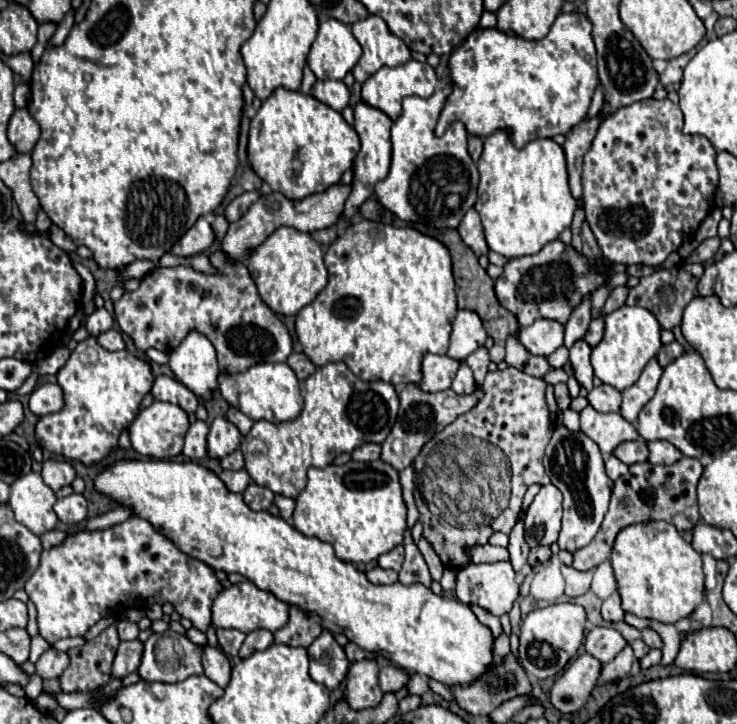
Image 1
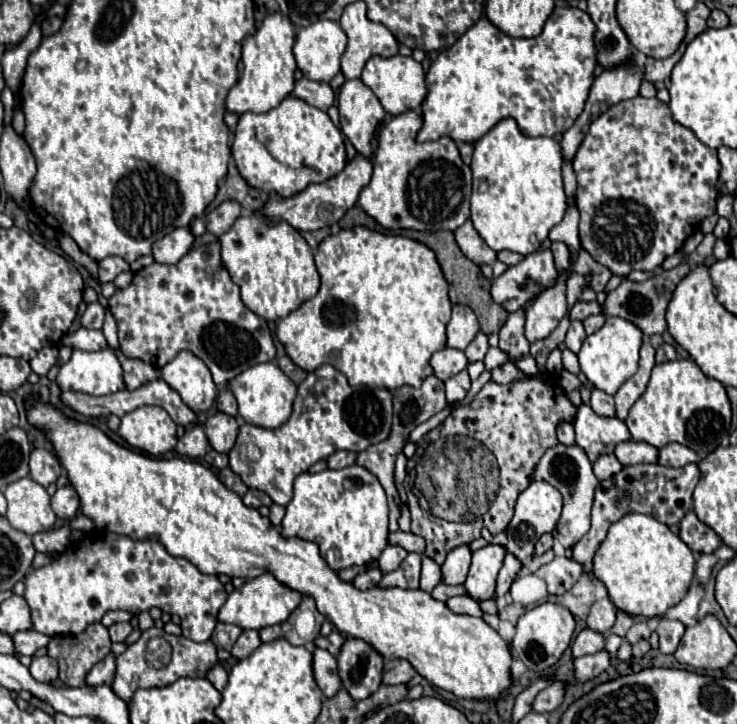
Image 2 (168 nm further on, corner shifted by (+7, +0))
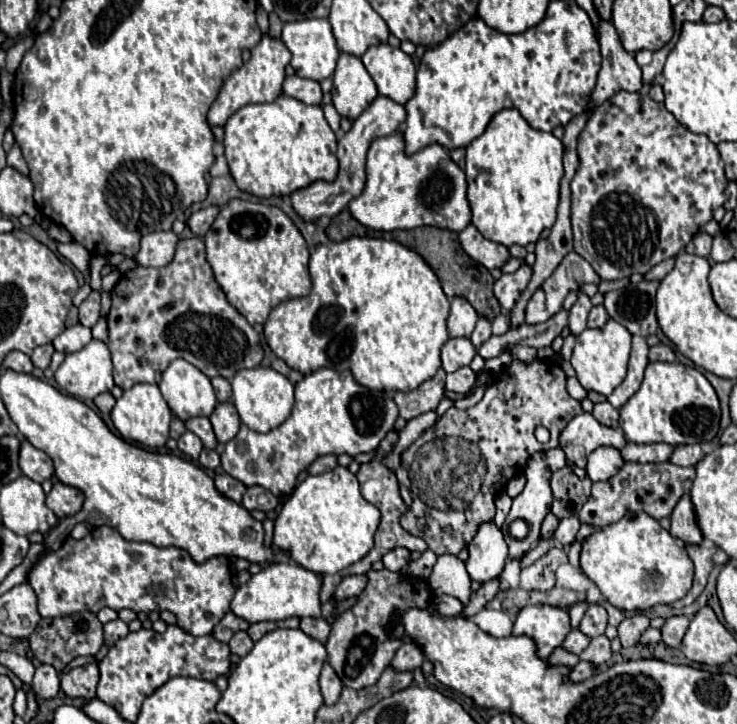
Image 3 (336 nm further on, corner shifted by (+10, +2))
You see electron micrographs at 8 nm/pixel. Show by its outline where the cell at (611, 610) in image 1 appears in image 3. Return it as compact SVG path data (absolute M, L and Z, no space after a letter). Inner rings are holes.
M590 605L584 619L580 621L580 631L586 635L586 637L598 637L598 635L604 635L604 629L608 625L608 615L606 615L606 609L600 607L600 605Z

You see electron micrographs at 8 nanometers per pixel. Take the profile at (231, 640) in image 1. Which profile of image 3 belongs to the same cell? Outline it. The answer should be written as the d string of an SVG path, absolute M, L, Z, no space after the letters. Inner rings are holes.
M226 613L222 617L222 621L214 627L212 635L218 639L218 641L224 641L228 643L230 637L236 633L236 631L246 631L250 627L250 623L246 623L244 619L238 619L234 613Z

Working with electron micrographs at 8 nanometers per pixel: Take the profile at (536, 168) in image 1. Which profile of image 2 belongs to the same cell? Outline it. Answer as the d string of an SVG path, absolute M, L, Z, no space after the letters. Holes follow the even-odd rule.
M513 119L499 121L487 135L475 143L473 153L473 195L471 195L471 221L483 241L493 251L513 251L521 255L535 253L547 239L549 231L561 223L567 209L567 197L561 175L563 155L561 145L551 137L525 137Z

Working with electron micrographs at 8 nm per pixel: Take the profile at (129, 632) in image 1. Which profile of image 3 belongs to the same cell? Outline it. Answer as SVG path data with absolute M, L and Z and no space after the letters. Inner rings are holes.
M116 619L116 621L108 621L106 625L104 625L104 639L106 639L106 643L116 643L118 639L122 639L122 637L126 637L128 635L128 625L124 623L124 621L120 621L120 619Z

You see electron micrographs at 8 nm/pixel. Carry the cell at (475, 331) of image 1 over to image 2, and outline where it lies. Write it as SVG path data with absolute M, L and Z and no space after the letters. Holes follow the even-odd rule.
M453 305L451 321L447 323L447 345L463 351L479 333L475 313L467 305Z

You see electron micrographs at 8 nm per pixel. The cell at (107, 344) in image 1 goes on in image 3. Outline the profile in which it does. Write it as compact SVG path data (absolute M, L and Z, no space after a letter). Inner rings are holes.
M80 323L74 327L68 327L62 335L58 335L54 339L54 349L60 353L74 353L80 351L84 345L88 345L88 341L92 339L92 331L88 327L82 327Z

